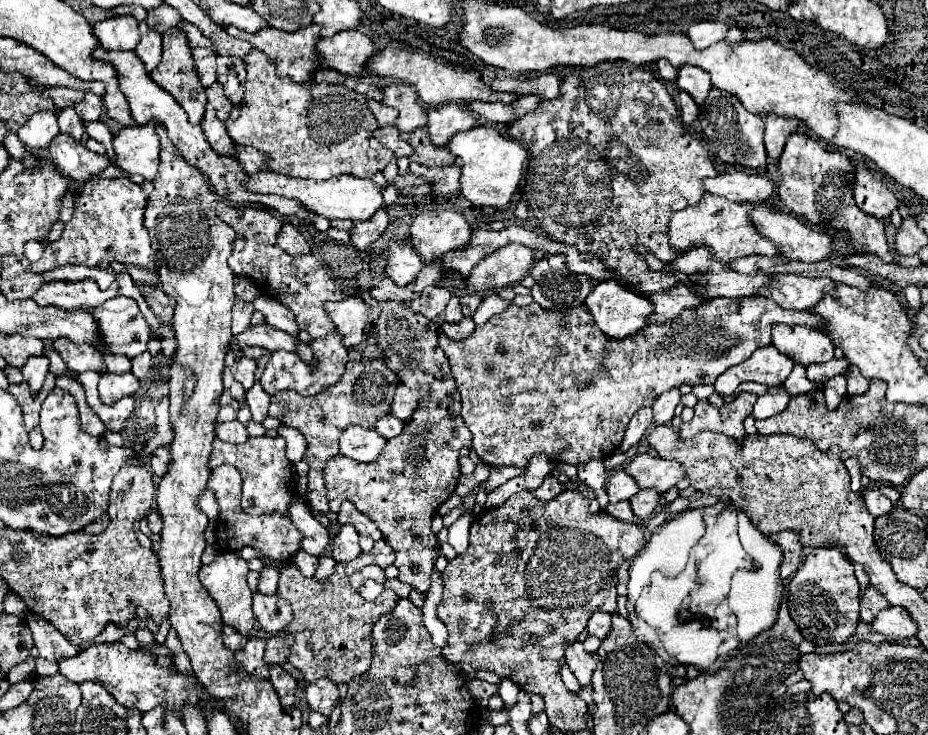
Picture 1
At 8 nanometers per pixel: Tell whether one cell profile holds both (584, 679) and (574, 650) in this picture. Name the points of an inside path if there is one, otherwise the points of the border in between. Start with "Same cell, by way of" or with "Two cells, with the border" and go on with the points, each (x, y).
Same cell, by way of (583, 663)

